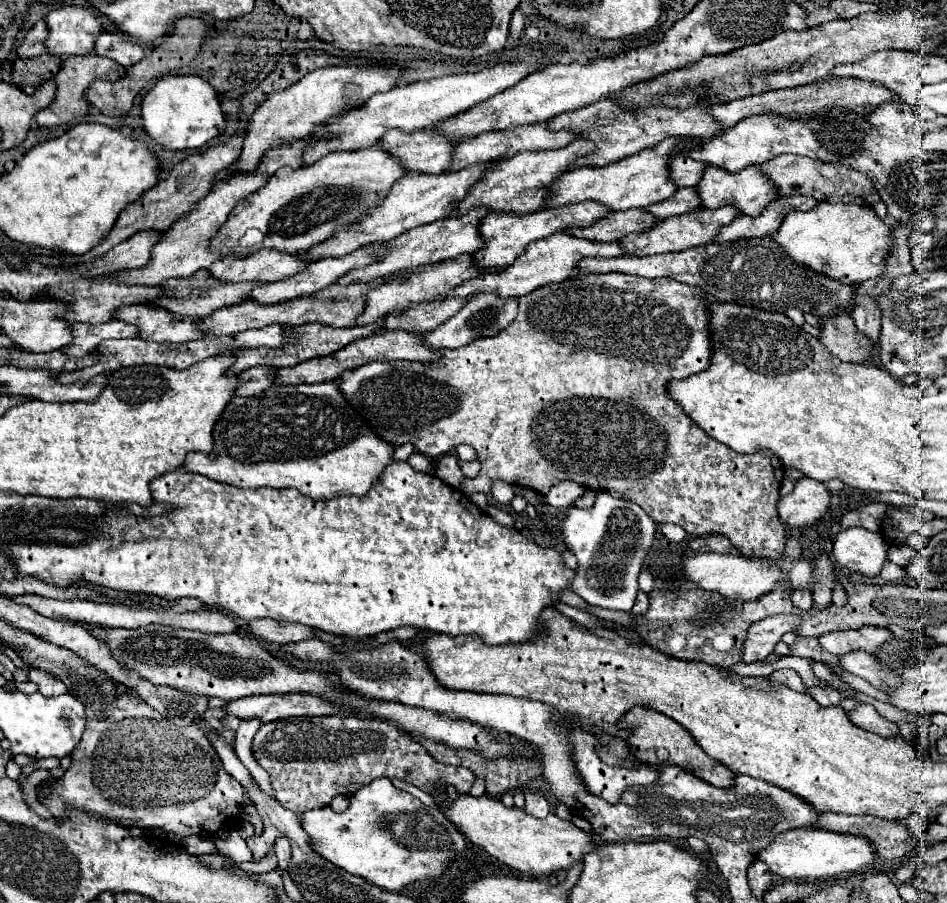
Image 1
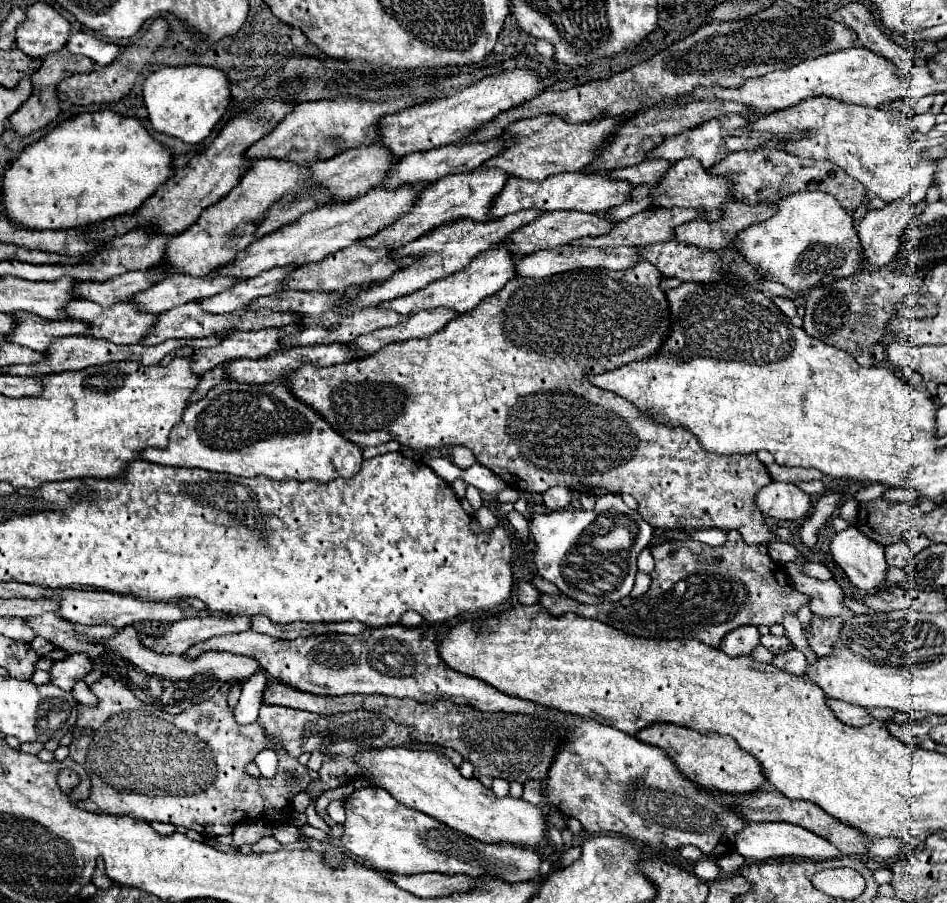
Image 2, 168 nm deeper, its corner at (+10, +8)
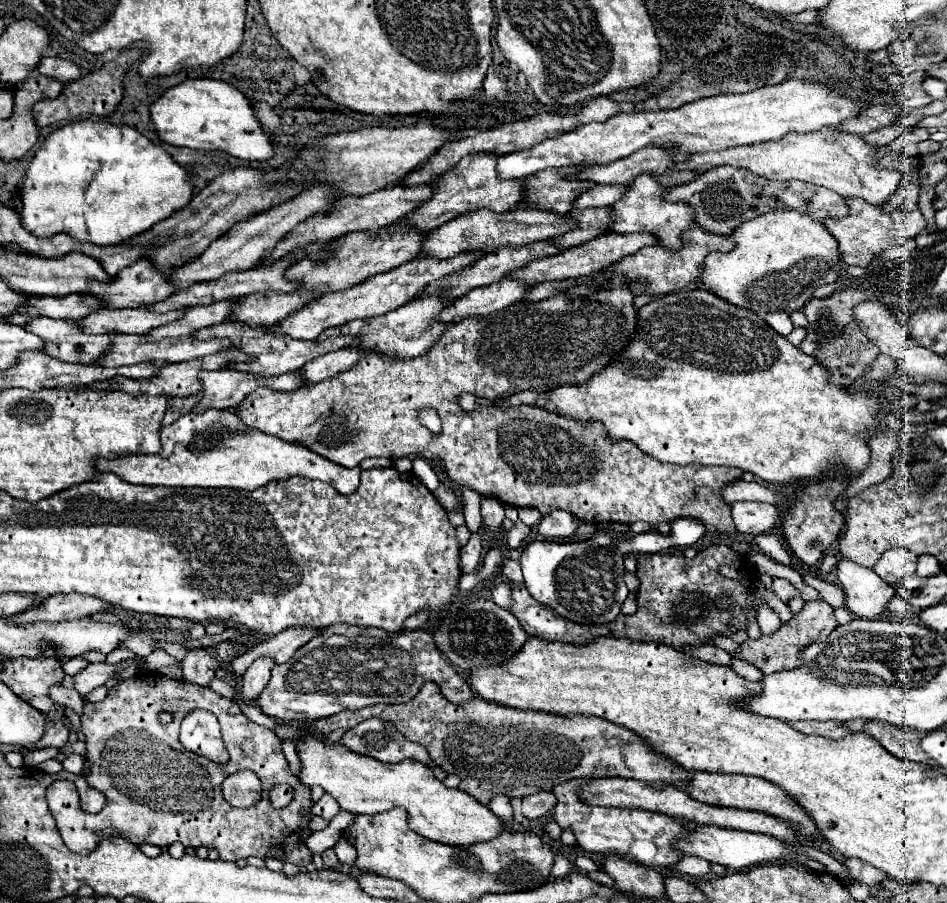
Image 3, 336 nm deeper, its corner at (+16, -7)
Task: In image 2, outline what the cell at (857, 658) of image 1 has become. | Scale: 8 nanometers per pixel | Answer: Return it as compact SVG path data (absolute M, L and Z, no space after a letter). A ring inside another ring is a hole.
M812 615L812 629L810 629L810 633L806 633L812 651L818 657L834 655L834 649L840 641L840 629L842 629L842 623L838 619L824 619L822 621L820 617Z

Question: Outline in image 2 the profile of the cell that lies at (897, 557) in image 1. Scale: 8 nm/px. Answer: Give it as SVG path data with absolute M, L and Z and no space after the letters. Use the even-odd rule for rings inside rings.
M904 539L886 547L886 561L888 561L888 565L892 565L892 567L900 567L900 569L902 569L912 555L914 555L914 553L912 553L912 549L908 547L908 543L906 543Z

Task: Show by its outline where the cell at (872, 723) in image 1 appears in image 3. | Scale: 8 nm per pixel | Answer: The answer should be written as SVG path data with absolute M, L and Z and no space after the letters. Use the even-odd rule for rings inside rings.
M792 722L790 724L794 730L802 732L802 734L814 734L814 736L824 736L824 738L832 738L838 740L846 734L850 734L848 728L844 728L840 722Z

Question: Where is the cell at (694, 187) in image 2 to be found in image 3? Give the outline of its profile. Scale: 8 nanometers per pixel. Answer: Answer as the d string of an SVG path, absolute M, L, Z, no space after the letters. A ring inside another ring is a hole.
M650 174L644 176L636 176L636 180L632 180L624 192L624 196L614 202L610 206L610 222L608 222L608 230L616 232L616 234L630 234L630 232L648 232L652 236L658 238L658 244L664 244L664 248L680 248L682 240L680 234L694 222L694 214L692 208L688 204L670 204L666 200L662 200L662 194L666 192L666 188L662 188L658 184L658 180Z

